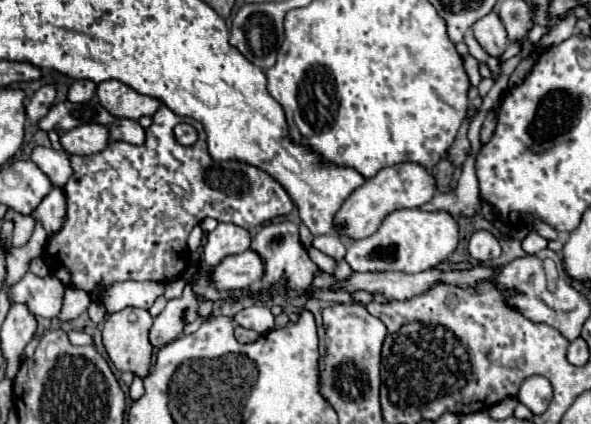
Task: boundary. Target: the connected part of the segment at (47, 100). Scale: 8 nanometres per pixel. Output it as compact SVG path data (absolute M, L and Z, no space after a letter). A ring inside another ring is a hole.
M53 85L41 87L41 89L31 97L31 101L29 101L27 107L25 107L27 119L29 119L31 123L41 121L41 119L47 115L49 107L53 105L53 99L55 99L55 87L53 87Z

